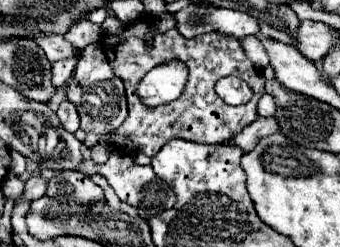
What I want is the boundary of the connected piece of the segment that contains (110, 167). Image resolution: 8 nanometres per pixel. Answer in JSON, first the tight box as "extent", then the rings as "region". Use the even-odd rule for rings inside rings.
{"extent":[78,150,175,220],"region":[[[119,150],[111,152],[109,160],[107,160],[101,168],[95,168],[95,172],[92,172],[91,157],[86,155],[83,159],[83,164],[78,168],[78,171],[87,174],[87,176],[103,174],[103,176],[107,178],[109,186],[115,190],[115,194],[117,194],[123,202],[131,204],[133,208],[141,208],[139,216],[145,218],[145,220],[147,220],[147,218],[153,218],[153,216],[157,216],[157,214],[161,214],[161,212],[165,212],[165,210],[169,210],[169,208],[173,206],[173,202],[175,202],[173,190],[169,188],[167,182],[163,182],[161,178],[157,178],[157,174],[153,172],[151,166],[139,166],[139,164],[135,164],[135,162],[131,160],[129,154],[119,152]]]}

